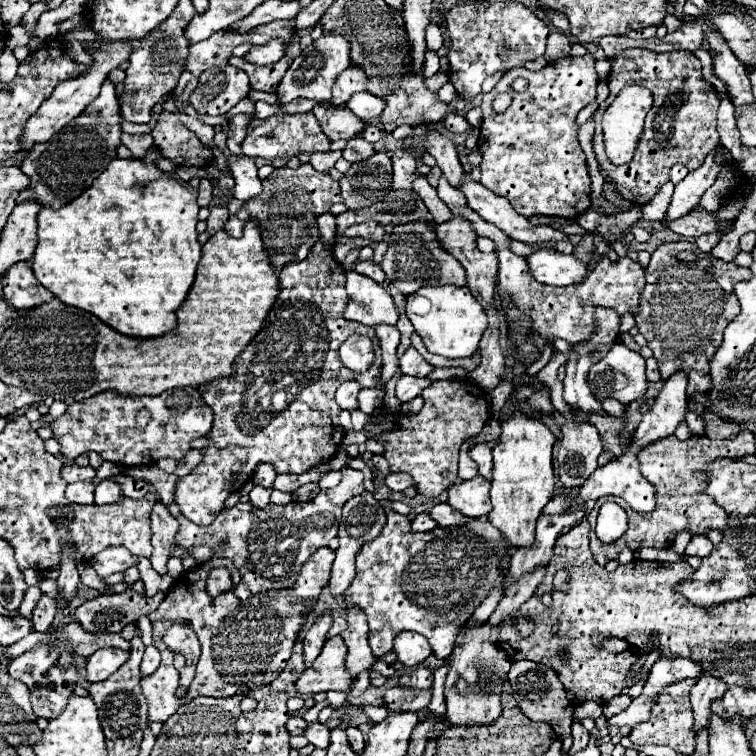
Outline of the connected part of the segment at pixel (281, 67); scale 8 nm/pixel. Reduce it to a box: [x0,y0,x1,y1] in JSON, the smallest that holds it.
[229,27,312,93]

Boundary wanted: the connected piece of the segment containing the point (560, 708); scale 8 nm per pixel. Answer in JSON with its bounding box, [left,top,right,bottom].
[507,661,573,737]

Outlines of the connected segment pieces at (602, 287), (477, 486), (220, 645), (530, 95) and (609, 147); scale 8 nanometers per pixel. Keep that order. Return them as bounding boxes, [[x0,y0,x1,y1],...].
[[437,175,645,343],[449,475,491,517],[141,547,335,721],[479,53,599,219],[602,87,651,165]]

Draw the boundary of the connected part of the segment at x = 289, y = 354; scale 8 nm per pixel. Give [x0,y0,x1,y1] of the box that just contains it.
[175,241,381,526]

